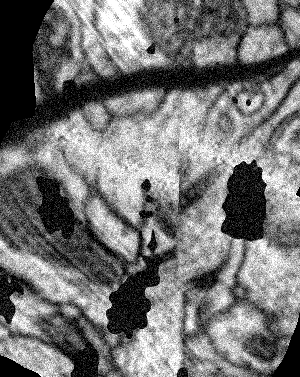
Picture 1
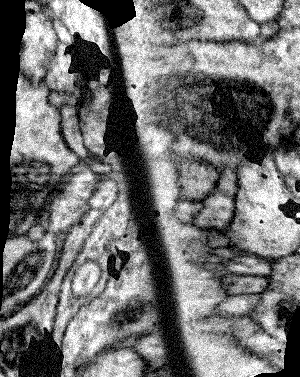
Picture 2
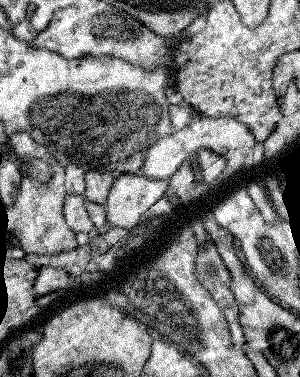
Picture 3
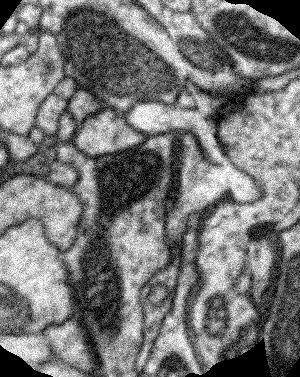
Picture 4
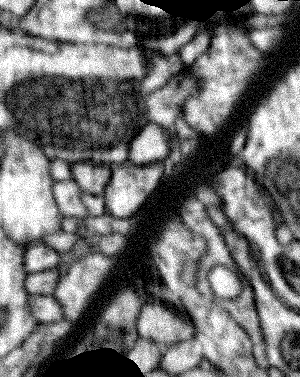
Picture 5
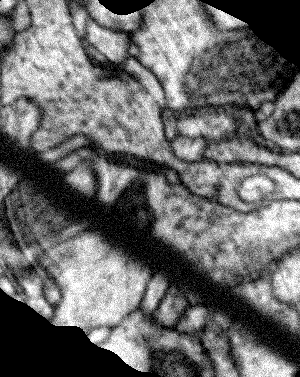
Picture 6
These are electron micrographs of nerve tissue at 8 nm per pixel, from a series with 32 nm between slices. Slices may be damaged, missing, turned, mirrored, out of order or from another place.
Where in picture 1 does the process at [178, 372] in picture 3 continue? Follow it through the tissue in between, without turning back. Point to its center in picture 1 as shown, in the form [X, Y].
[256, 48]

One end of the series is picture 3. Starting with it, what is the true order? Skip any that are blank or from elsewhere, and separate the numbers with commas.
3, 4, 5, 2, 6, 1

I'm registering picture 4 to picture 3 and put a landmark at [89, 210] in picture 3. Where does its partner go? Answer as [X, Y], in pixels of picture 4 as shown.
[61, 117]

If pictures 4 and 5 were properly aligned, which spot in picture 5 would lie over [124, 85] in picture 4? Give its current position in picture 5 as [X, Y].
[114, 135]

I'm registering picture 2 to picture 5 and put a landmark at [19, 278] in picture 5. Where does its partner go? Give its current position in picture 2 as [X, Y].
[276, 282]

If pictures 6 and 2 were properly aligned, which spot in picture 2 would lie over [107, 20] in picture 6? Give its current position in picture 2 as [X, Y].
[49, 55]

